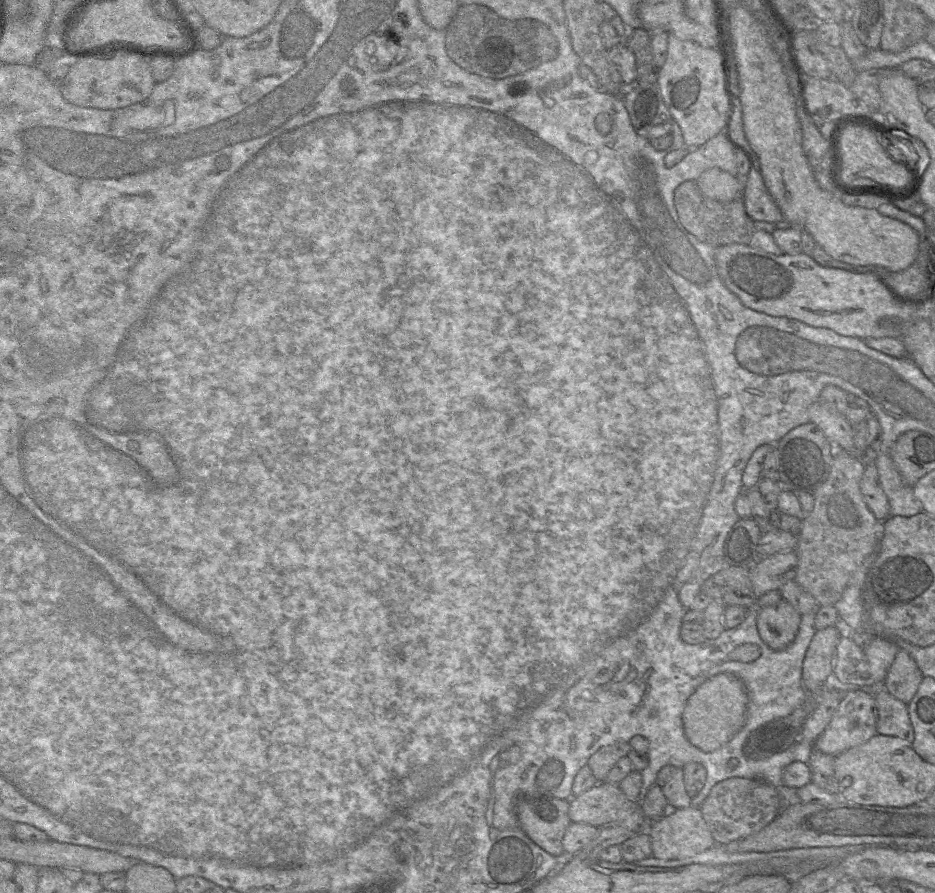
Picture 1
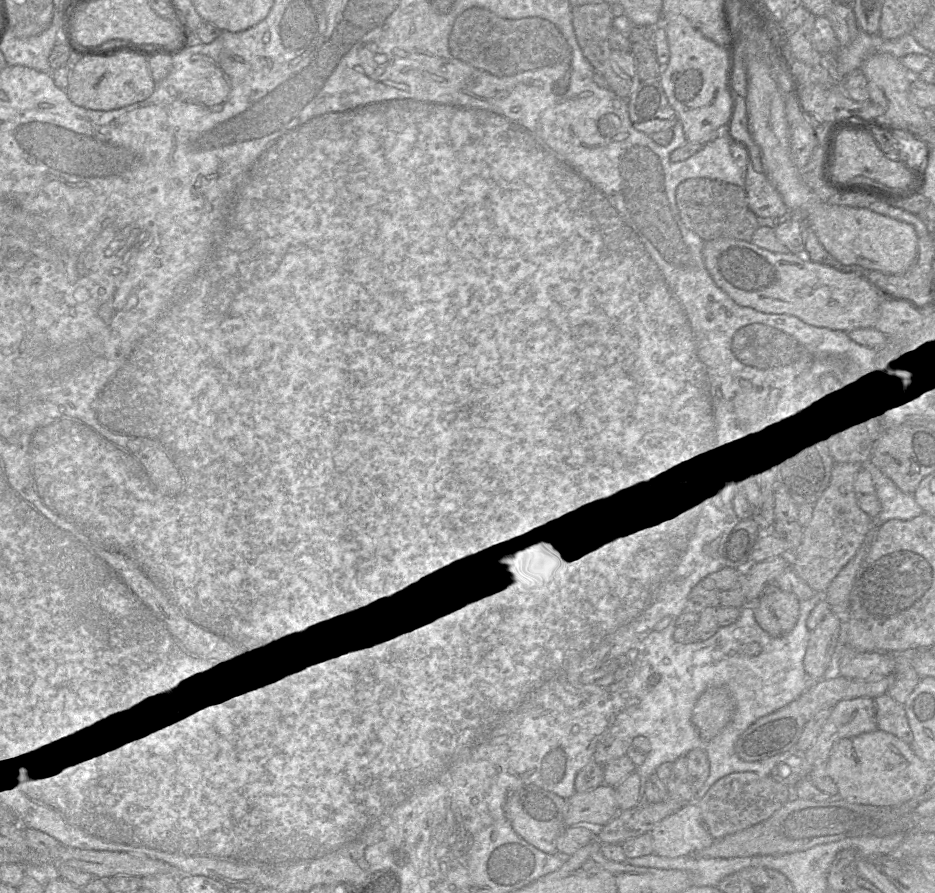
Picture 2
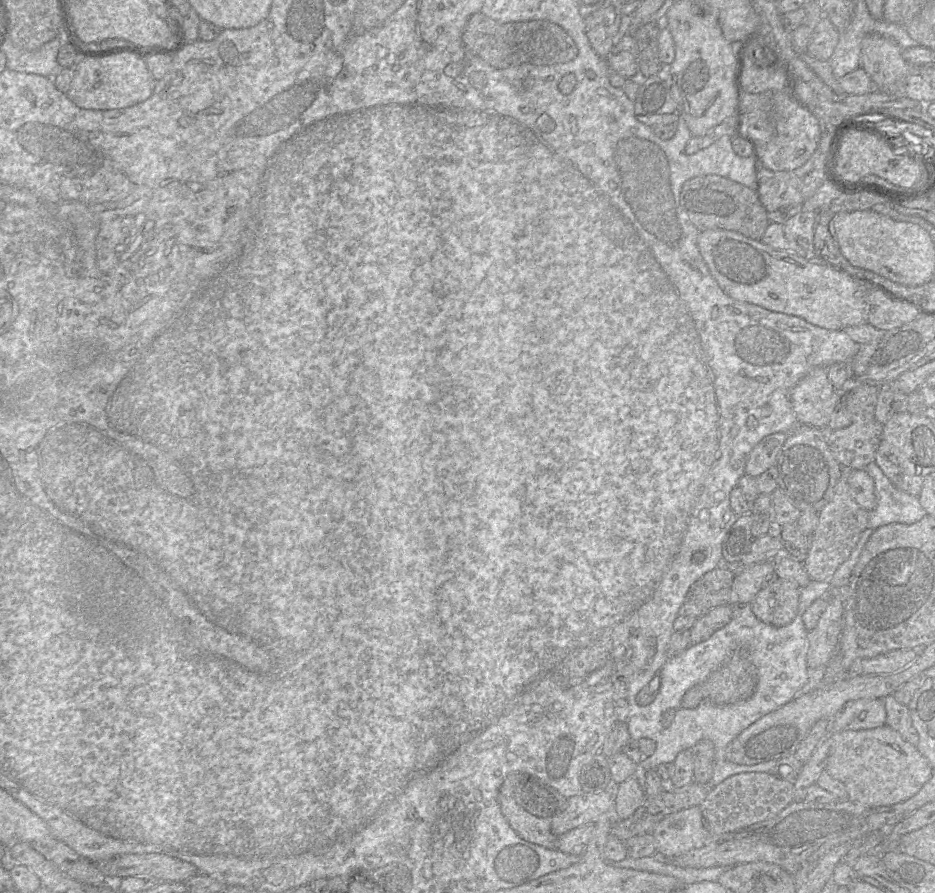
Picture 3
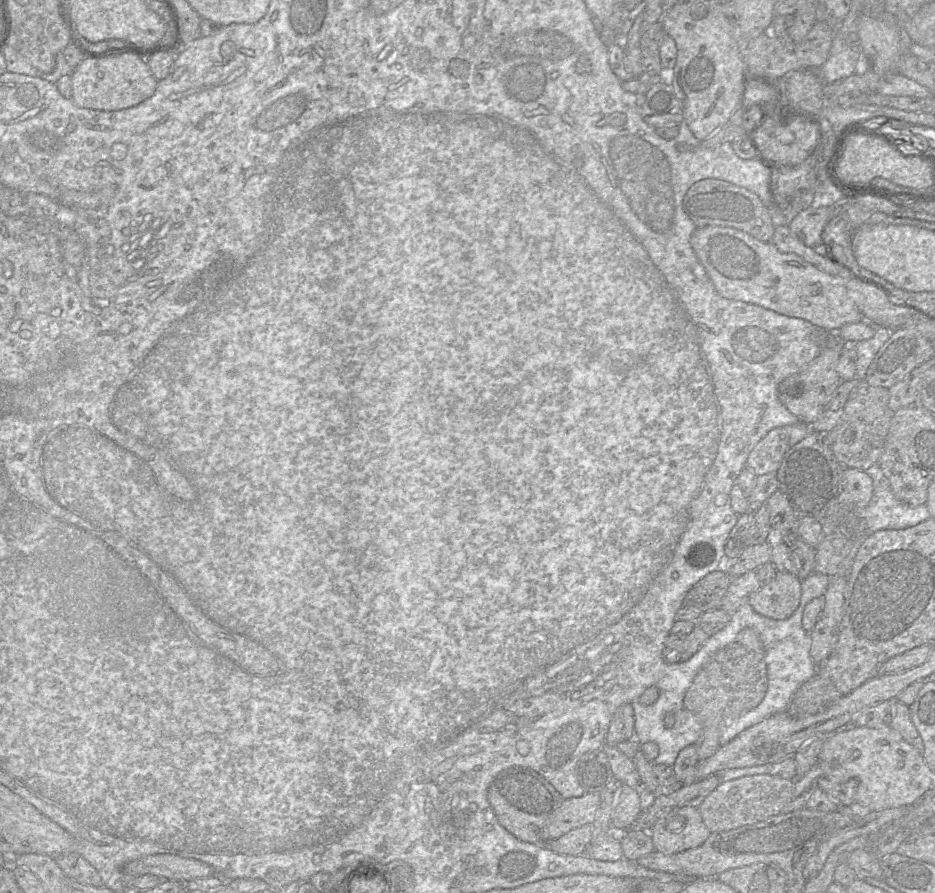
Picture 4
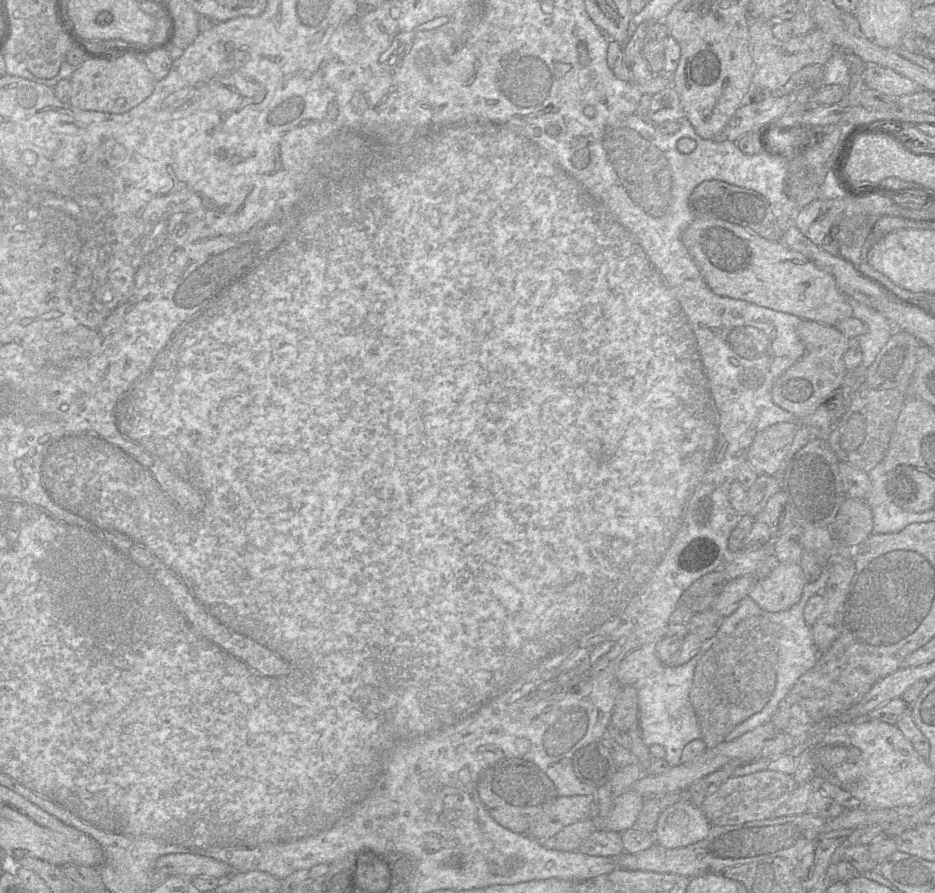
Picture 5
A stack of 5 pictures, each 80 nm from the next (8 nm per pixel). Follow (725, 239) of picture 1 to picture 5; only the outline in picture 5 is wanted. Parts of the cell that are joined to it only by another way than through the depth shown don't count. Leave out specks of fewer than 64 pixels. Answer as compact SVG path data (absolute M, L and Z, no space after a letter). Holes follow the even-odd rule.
M712 180L700 183L691 193L689 208L694 219L720 219L739 225L769 241L780 241L783 232L779 228L768 201L759 193Z

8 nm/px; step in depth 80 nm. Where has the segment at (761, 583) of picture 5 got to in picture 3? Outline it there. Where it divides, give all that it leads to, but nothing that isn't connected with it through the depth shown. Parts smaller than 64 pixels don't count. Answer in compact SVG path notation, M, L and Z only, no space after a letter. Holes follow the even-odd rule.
M774 576L754 597L751 609L766 624L786 626L797 615L800 589L796 583Z

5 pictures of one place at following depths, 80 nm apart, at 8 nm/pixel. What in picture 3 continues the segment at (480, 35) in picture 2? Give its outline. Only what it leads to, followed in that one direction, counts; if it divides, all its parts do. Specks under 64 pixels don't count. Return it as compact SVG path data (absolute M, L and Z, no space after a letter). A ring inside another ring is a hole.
M475 13L465 25L463 42L472 54L496 68L565 63L577 55L573 39L560 26L547 20L498 23L484 14Z

